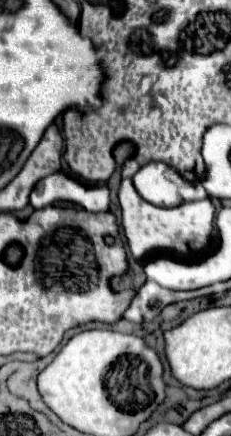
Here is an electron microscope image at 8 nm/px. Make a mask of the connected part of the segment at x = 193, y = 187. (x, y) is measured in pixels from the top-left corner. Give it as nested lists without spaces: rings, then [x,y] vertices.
[[[158,161],[144,165],[132,177],[132,183],[142,199],[160,207],[174,207],[184,201],[208,197],[200,181],[186,181],[172,167]]]

